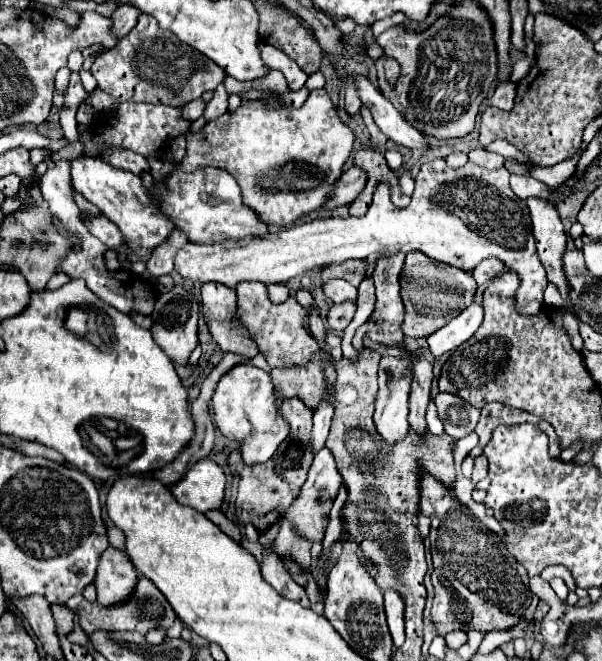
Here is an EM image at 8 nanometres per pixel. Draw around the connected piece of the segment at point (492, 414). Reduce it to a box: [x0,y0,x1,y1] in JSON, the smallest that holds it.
[476,403,560,457]

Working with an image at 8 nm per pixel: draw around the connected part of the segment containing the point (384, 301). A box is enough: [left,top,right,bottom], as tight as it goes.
[352,253,406,349]

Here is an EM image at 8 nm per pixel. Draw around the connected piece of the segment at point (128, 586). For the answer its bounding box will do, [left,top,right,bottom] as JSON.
[96,547,138,605]

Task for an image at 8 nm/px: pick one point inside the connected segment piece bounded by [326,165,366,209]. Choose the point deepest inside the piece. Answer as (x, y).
(353, 180)

